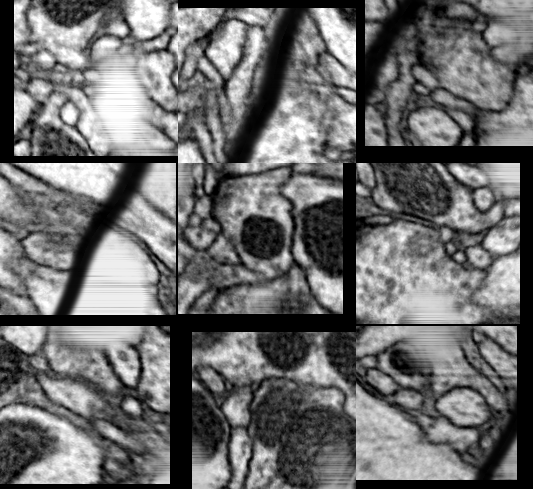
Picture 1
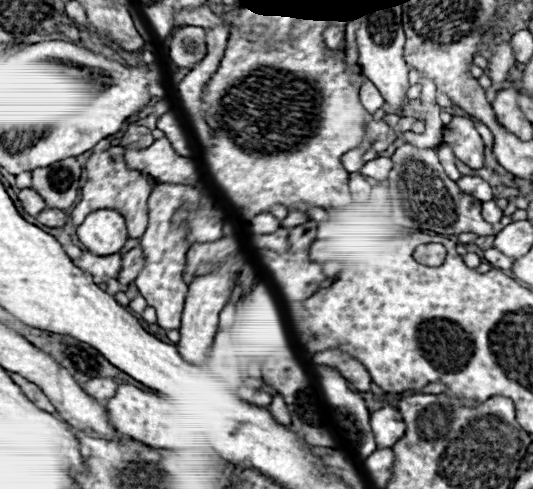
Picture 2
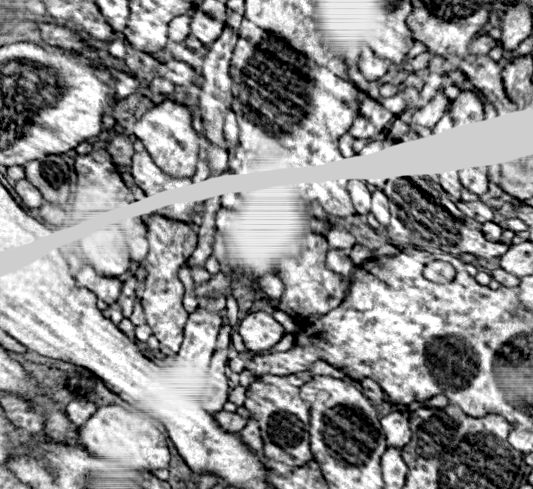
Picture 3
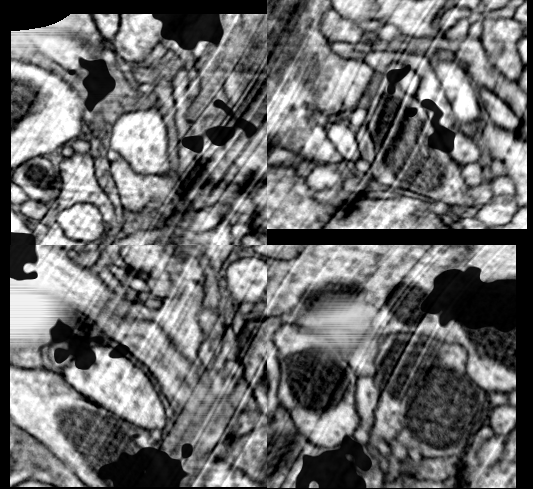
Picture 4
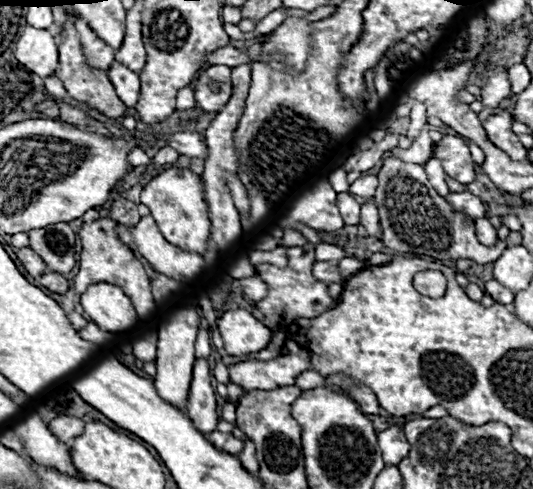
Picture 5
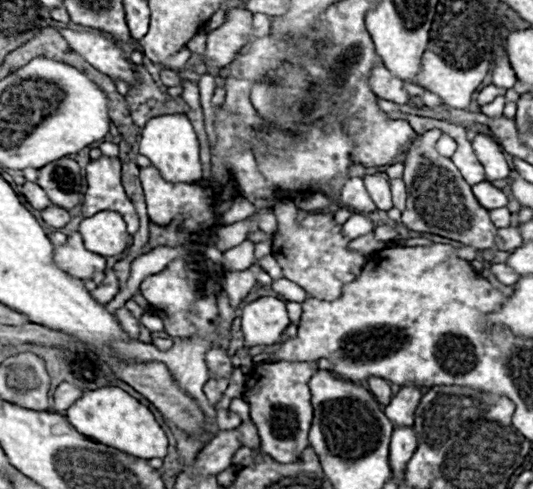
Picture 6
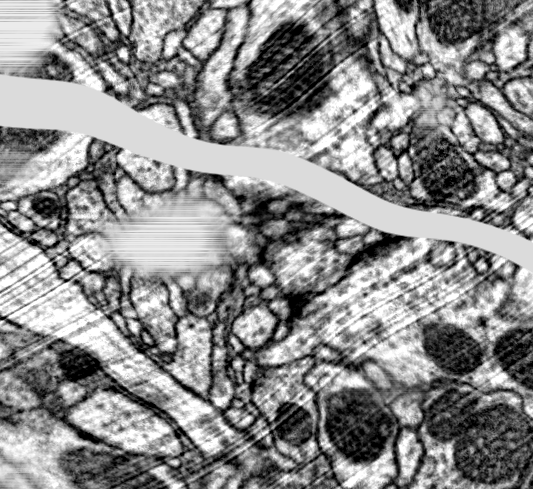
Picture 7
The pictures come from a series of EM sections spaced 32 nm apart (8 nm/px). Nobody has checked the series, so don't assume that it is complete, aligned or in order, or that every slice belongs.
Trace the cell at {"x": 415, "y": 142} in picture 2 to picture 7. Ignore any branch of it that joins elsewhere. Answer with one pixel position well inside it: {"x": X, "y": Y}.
{"x": 445, "y": 118}

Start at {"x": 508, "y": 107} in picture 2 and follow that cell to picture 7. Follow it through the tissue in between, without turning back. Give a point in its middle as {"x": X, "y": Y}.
{"x": 519, "y": 91}

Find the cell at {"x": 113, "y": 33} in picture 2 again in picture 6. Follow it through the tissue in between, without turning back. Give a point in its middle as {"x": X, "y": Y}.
{"x": 93, "y": 0}

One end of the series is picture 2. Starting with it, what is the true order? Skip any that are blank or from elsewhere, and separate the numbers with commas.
2, 5, 3, 7, 1, 4, 6

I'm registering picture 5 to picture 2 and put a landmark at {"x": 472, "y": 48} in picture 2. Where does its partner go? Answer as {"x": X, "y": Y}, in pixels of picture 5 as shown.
{"x": 466, "y": 76}

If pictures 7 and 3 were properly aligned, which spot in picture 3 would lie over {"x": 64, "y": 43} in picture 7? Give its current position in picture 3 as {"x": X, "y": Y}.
{"x": 44, "y": 48}

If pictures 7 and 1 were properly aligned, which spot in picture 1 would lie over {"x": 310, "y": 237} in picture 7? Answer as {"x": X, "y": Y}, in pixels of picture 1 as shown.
{"x": 461, "y": 44}

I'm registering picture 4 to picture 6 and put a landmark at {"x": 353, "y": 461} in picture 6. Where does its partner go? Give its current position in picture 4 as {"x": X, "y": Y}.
{"x": 324, "y": 410}

